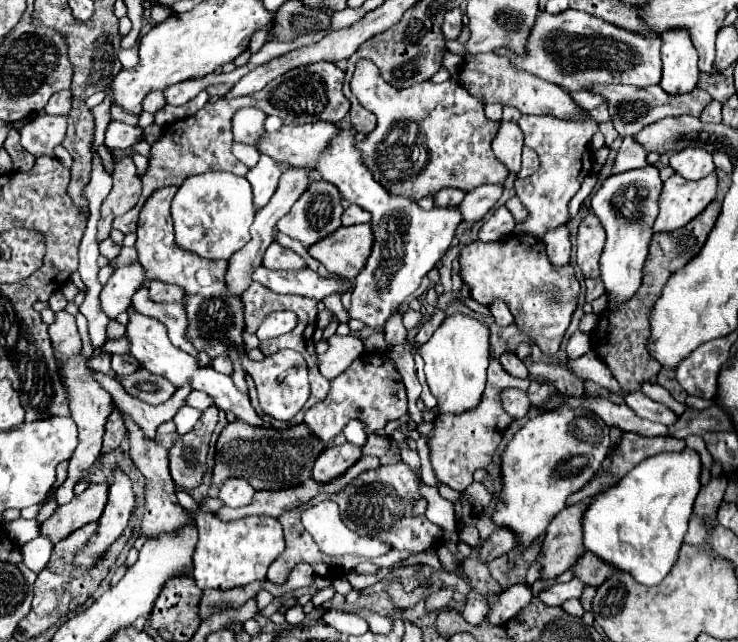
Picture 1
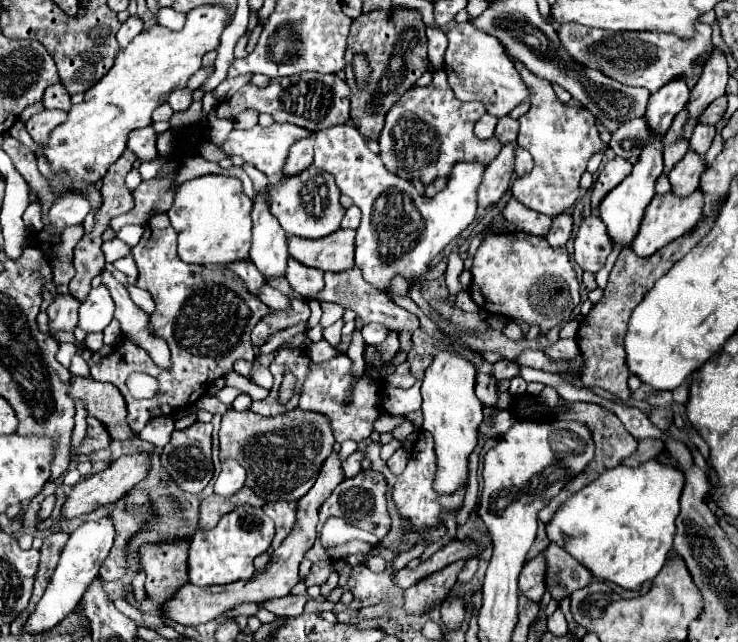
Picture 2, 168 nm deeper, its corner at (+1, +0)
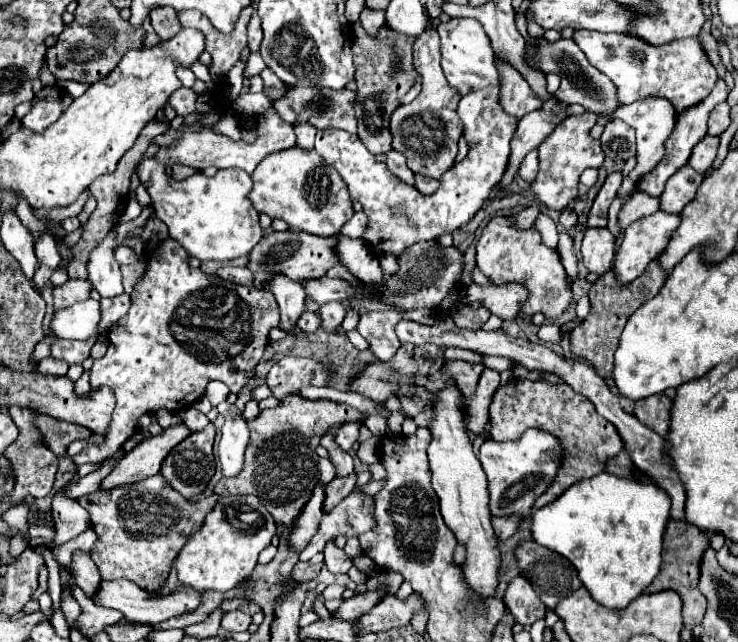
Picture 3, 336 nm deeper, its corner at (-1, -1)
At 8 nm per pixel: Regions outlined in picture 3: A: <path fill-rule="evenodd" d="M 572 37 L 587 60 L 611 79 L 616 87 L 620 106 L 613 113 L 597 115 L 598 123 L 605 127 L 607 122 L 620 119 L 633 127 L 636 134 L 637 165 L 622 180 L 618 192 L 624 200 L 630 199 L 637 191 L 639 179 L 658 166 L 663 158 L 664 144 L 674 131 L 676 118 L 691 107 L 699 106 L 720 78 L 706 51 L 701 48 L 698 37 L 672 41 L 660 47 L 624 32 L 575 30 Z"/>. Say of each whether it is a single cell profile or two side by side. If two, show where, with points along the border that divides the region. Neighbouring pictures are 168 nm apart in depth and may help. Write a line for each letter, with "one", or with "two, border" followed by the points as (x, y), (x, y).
A: two, border (620, 104), (628, 104), (650, 96), (662, 97), (672, 105), (677, 116)

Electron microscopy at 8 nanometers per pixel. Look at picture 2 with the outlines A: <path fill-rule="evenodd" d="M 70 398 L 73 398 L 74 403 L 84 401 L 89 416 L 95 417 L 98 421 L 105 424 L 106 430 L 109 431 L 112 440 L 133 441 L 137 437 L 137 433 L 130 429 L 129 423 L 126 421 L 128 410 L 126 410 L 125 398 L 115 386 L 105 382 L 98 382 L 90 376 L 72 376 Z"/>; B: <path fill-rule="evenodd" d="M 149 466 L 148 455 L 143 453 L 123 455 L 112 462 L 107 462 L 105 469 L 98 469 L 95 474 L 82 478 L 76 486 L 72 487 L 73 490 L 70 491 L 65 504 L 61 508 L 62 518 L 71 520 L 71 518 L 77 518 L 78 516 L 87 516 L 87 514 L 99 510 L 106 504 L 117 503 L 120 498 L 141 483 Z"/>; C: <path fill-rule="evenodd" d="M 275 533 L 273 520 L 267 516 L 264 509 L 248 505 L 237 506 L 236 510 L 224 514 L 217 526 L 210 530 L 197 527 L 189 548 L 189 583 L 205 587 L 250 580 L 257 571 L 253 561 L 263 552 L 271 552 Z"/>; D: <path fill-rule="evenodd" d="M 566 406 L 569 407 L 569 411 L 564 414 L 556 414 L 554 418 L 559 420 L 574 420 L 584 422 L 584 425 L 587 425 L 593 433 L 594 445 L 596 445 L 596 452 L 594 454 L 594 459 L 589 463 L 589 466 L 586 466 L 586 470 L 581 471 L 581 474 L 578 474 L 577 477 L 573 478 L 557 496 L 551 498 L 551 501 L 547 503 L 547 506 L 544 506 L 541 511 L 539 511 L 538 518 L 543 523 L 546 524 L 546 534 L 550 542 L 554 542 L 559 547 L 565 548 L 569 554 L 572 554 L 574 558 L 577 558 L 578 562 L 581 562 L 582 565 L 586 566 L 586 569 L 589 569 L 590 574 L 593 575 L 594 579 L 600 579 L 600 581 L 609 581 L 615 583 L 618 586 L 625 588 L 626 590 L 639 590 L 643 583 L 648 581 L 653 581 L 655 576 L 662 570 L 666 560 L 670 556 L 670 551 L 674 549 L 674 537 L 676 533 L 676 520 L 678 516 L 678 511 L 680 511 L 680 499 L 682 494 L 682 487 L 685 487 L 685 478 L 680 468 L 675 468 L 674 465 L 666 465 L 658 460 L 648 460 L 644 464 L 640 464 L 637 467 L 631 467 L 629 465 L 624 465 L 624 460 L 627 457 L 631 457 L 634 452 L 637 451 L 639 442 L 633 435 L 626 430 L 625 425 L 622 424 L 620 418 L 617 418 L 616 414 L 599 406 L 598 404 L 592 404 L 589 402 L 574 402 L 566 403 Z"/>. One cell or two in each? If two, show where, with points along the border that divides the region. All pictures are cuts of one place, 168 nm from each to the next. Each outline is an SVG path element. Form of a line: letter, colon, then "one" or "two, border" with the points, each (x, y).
A: one
B: one
C: one
D: two, border (622, 464), (607, 469), (579, 489), (558, 508), (546, 523)

